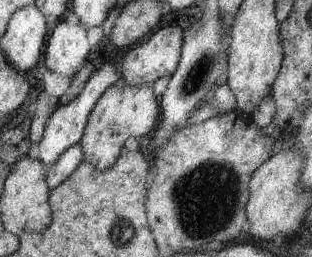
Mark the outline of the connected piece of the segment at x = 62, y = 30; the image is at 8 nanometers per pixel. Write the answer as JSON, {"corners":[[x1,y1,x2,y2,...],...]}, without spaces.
{"corners":[[62,21,49,35,48,50,45,51,45,69,72,78,81,65,84,65,85,57,89,55,91,45,87,41,83,25,75,23,70,25]]}

